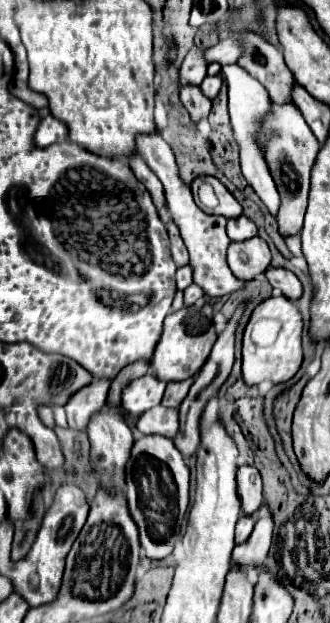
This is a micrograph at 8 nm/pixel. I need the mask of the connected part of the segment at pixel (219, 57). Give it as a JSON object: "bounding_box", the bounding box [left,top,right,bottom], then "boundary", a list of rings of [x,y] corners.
{"bounding_box":[203,36,241,66],"boundary":[[[229,36],[229,38],[221,40],[219,44],[207,48],[203,56],[205,56],[205,60],[209,64],[211,62],[219,62],[221,66],[225,66],[225,64],[235,64],[237,58],[239,58],[239,54],[241,54],[241,46],[239,46],[237,38],[235,36]]]}

